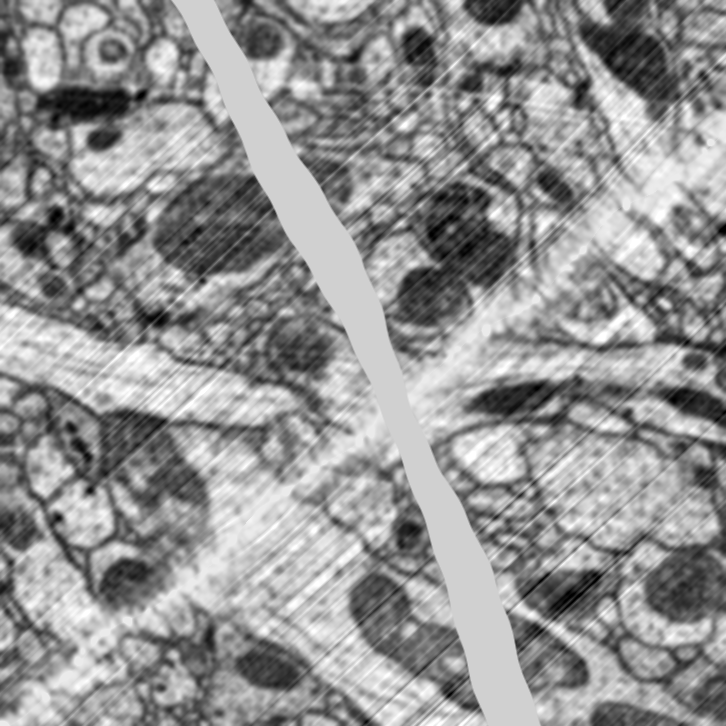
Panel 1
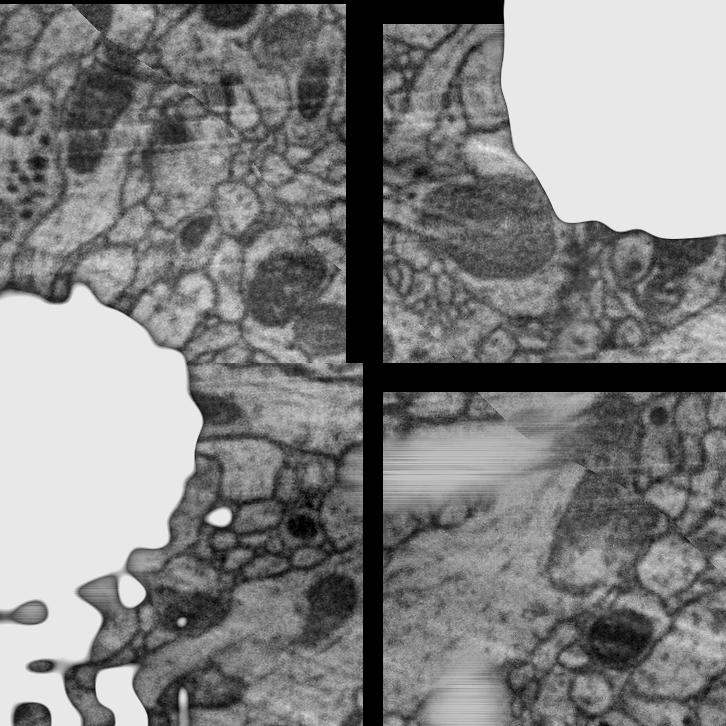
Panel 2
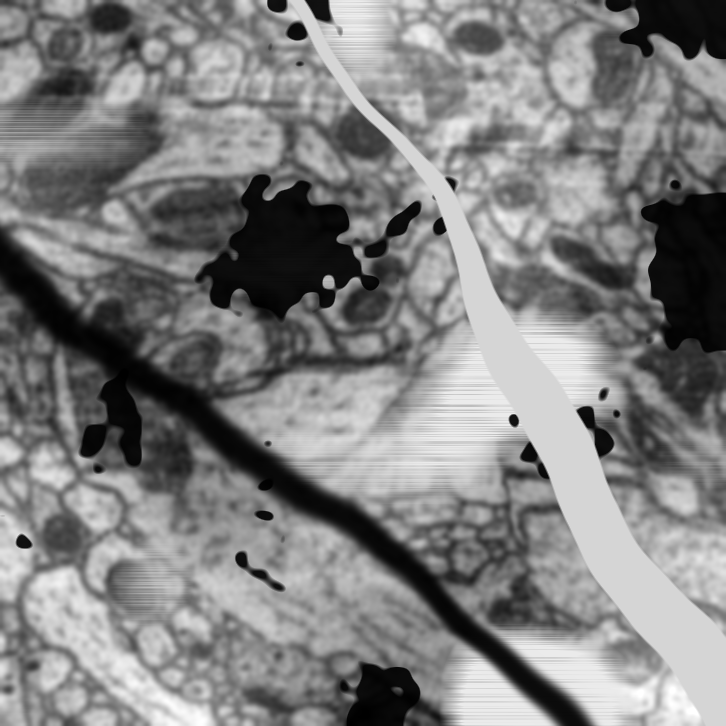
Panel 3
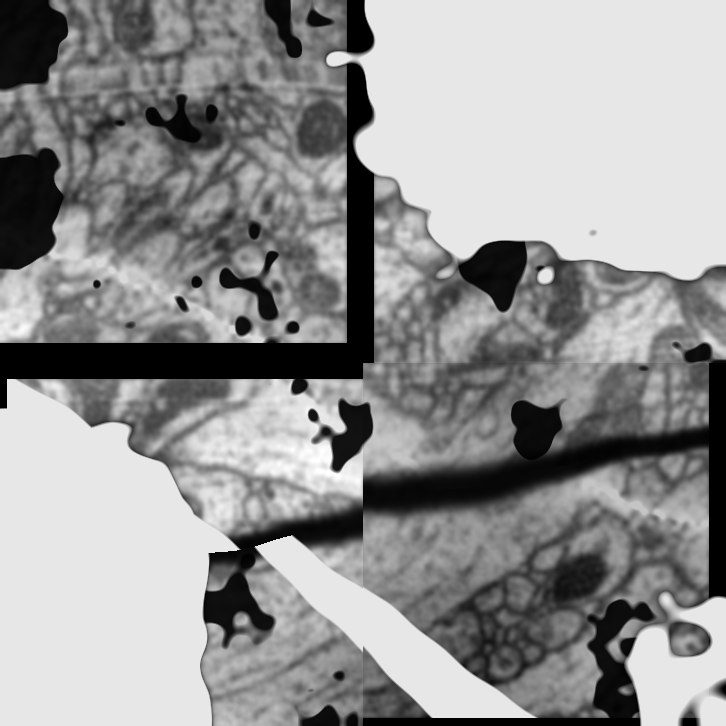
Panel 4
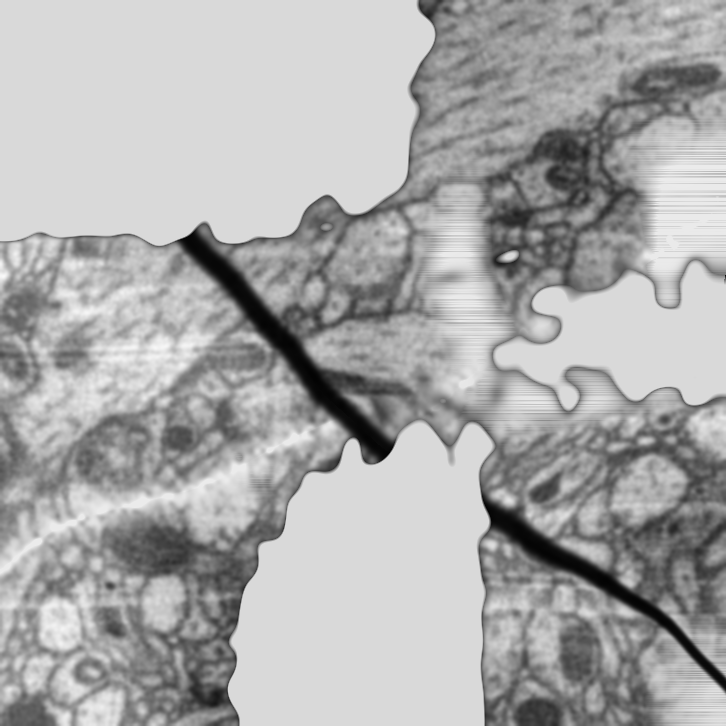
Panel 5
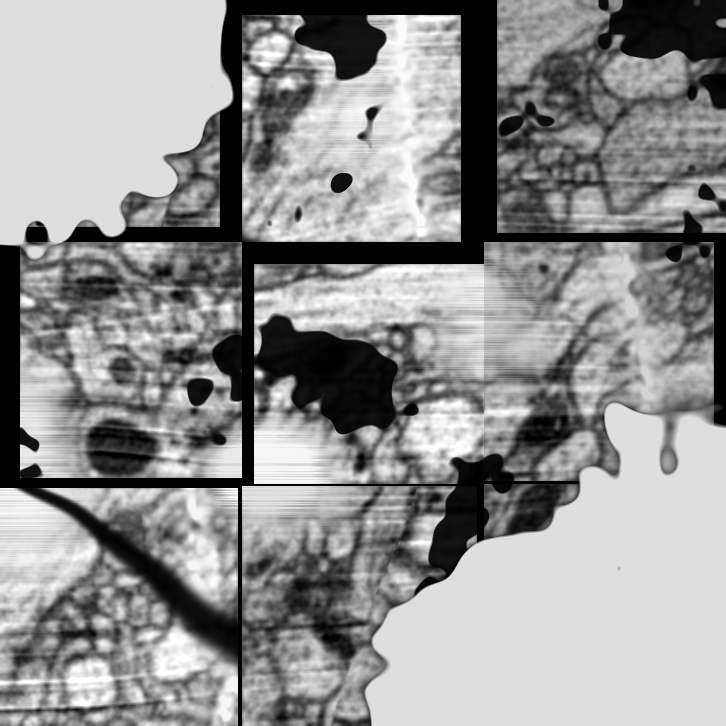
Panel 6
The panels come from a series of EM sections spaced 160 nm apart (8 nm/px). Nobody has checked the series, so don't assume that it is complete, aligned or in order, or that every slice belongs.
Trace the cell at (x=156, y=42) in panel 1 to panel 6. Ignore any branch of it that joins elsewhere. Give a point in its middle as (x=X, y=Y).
(x=189, y=646)

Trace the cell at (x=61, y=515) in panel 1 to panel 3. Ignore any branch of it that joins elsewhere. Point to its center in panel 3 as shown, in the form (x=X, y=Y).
(x=100, y=511)

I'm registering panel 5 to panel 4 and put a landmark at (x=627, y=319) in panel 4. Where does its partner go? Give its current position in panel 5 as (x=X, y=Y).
(x=114, y=385)

